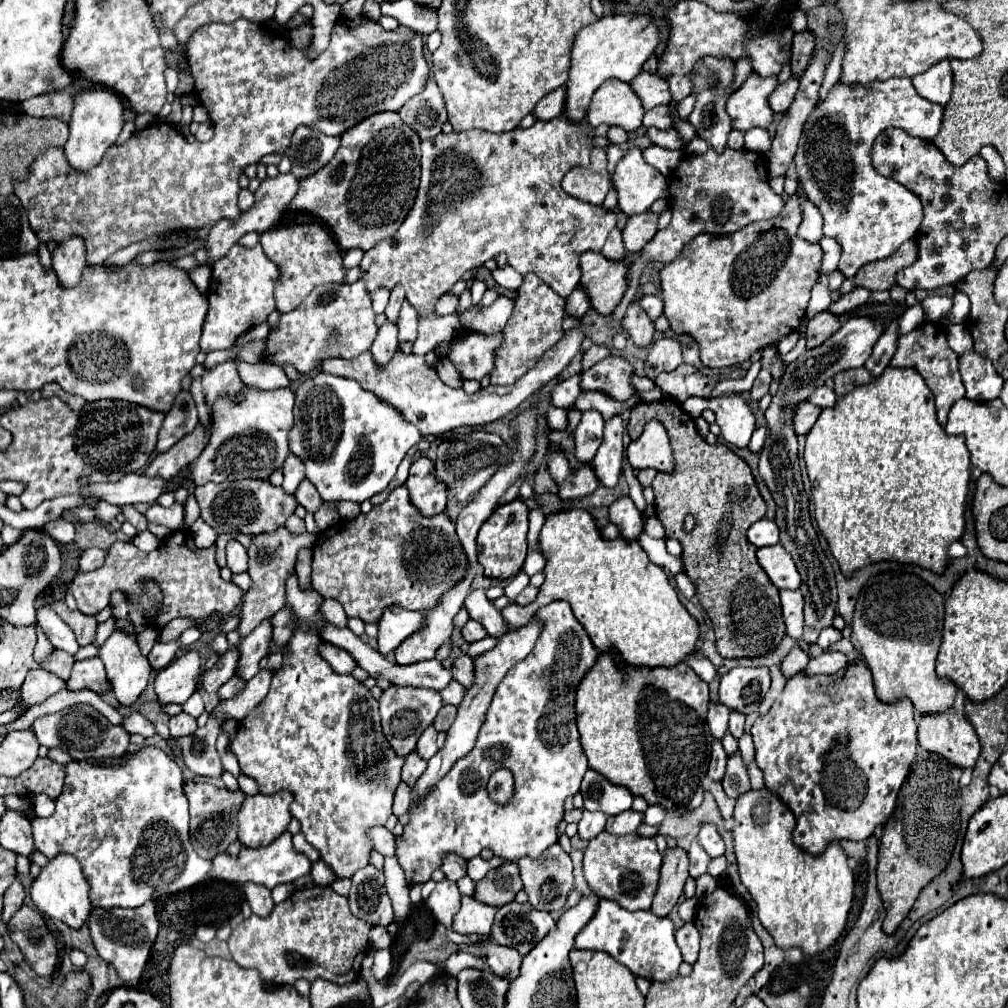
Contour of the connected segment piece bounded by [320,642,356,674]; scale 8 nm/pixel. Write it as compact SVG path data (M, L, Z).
M324 642L320 656L322 656L324 660L328 660L328 664L330 664L330 666L334 668L334 672L338 672L338 674L350 674L350 672L356 668L354 658L352 658L346 650L336 648L334 644L326 644L326 642Z

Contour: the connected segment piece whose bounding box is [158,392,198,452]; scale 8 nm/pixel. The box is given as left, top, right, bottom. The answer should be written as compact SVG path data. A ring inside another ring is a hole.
M180 392L172 410L166 414L158 432L158 452L170 450L182 436L190 434L198 424L198 410L190 392Z

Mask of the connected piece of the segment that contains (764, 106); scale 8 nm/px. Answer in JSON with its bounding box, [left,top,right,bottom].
[726,74,778,130]

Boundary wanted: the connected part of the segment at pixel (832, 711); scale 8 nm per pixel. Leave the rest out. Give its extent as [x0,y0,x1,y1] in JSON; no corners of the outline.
[750,664,918,854]

